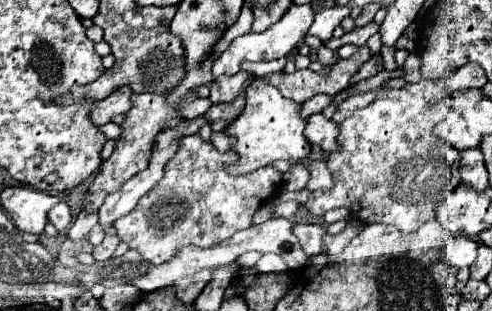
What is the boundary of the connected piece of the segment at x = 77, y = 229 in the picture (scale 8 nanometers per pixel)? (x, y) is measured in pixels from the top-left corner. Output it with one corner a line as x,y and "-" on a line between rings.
81,212
74,224
72,225
68,237
71,239
82,239
90,230
98,223
98,213
94,212
89,215
85,215

